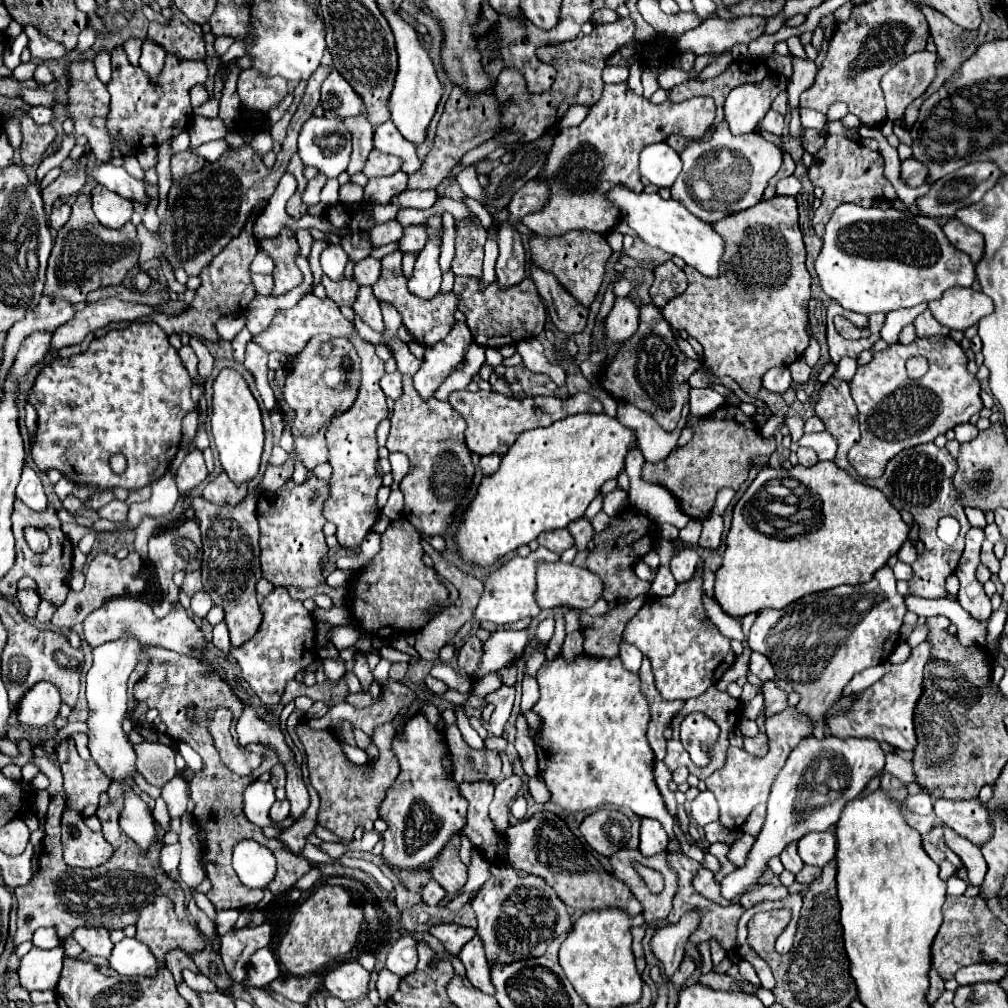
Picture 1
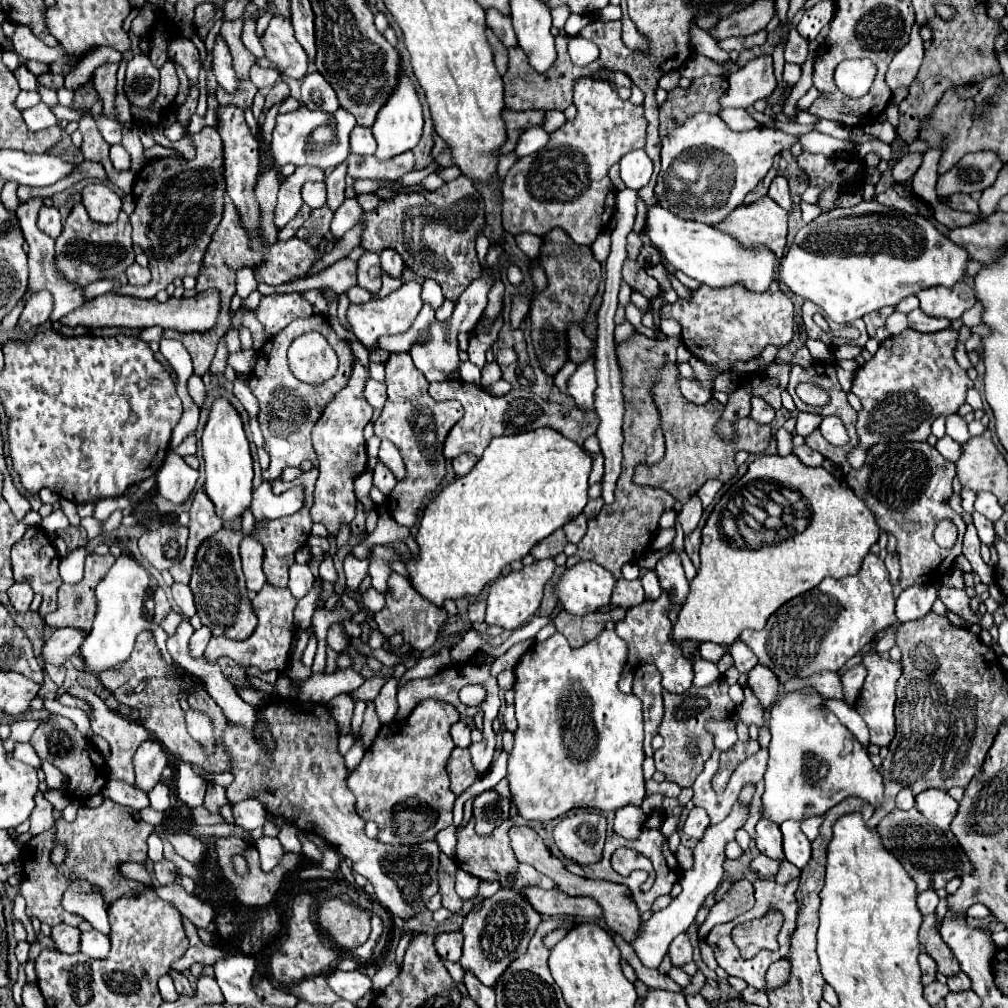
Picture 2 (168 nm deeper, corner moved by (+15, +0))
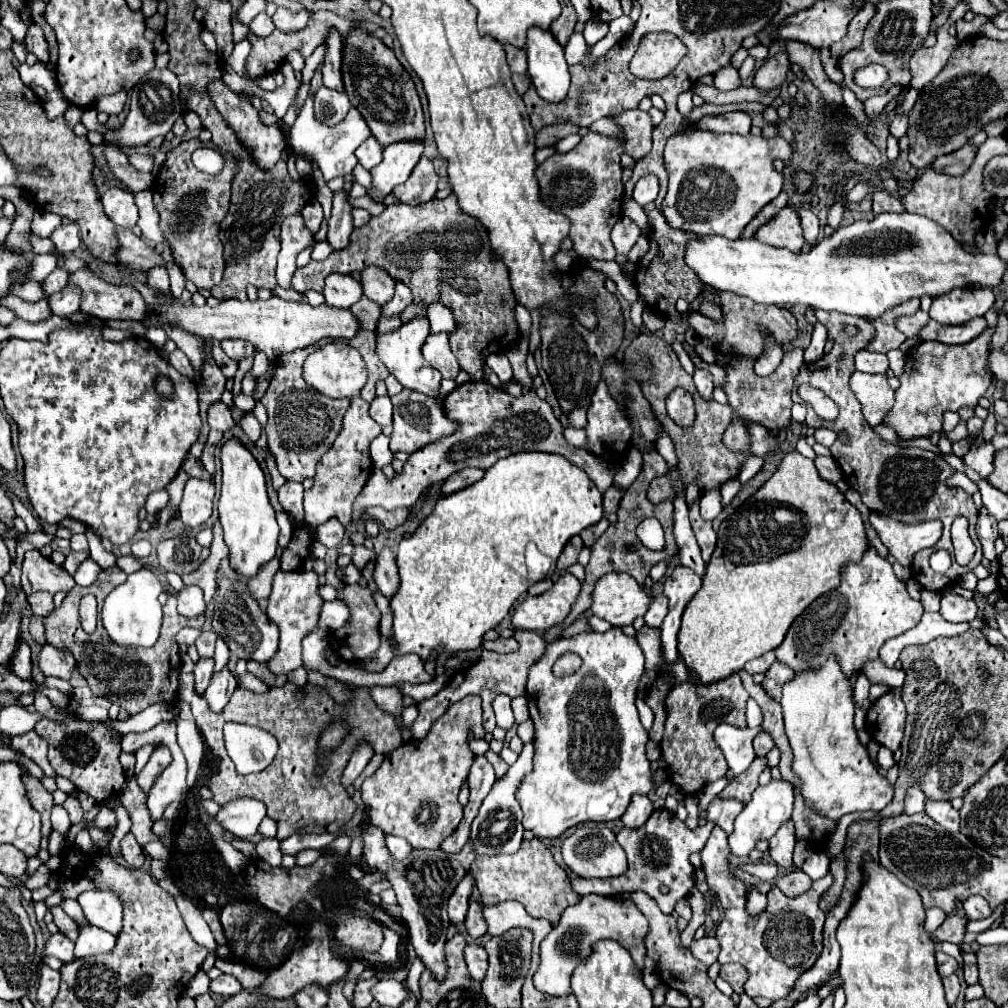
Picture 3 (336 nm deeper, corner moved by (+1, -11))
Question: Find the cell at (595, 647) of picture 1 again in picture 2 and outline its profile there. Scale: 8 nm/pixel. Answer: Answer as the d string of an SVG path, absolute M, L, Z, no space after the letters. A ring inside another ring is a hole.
M613 607L609 613L595 611L595 613L589 613L583 617L577 617L569 611L561 611L553 619L553 623L555 623L557 631L563 633L569 639L569 645L575 649L575 647L581 647L587 641L591 641L599 629L605 629L607 621L621 621L621 617L625 617L625 611L621 607Z

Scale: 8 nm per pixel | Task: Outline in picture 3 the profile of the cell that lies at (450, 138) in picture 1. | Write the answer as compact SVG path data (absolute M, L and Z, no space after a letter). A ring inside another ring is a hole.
M553 124L553 126L547 126L547 128L541 128L537 134L535 134L535 146L537 148L545 148L545 146L553 146L557 140L569 136L569 134L575 134L579 128L575 124Z

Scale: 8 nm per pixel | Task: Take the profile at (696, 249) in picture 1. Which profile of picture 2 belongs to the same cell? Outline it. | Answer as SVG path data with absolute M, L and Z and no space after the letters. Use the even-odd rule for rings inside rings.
M875 199L861 201L859 205L853 205L849 209L831 209L827 213L821 213L807 227L799 229L793 245L783 257L777 257L765 245L747 247L717 227L713 229L711 225L699 221L679 219L659 205L649 209L647 231L655 247L665 255L667 263L697 279L699 283L705 283L709 287L741 285L751 293L763 293L771 287L771 283L779 283L785 285L791 293L809 299L825 309L825 315L835 323L851 323L853 319L859 319L885 305L897 305L907 295L915 295L927 287L953 287L957 281L963 279L969 263L969 255L965 253L965 249L939 233L927 217L907 215L905 211L879 205Z

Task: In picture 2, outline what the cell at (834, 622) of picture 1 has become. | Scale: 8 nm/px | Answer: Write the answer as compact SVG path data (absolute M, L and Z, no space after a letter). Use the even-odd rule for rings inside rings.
M867 553L859 571L843 579L827 577L815 589L781 605L761 631L745 631L741 639L773 673L809 677L819 671L839 671L877 631L895 621L895 597L885 563Z

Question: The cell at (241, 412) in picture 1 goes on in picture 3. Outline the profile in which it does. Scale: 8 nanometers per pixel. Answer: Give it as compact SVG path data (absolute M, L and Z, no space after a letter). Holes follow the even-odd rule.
M229 438L221 448L221 470L223 484L219 496L219 522L225 532L225 542L229 546L231 566L251 578L257 570L275 558L279 526L275 520L275 510L267 500L265 474L255 460L255 456L237 438Z

